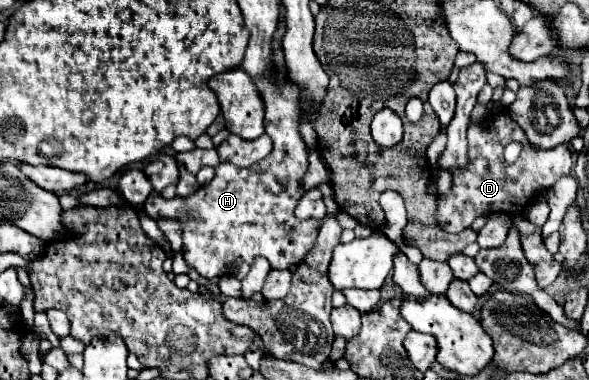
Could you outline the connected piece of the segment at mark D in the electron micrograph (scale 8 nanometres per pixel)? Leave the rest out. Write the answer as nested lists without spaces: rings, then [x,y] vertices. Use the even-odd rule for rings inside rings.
[[[492,112],[482,122],[470,122],[468,126],[468,164],[464,168],[450,170],[452,174],[452,190],[448,194],[438,196],[438,226],[448,230],[450,234],[458,234],[472,226],[478,216],[504,212],[512,218],[512,226],[518,230],[522,238],[522,250],[526,260],[532,264],[536,280],[542,288],[550,286],[562,272],[562,264],[554,260],[554,256],[546,250],[542,242],[542,228],[526,222],[522,218],[522,210],[534,202],[534,198],[548,190],[560,176],[570,174],[572,170],[572,148],[556,146],[552,150],[538,150],[526,142],[526,134],[520,126],[510,118],[508,112]],[[510,142],[520,142],[522,152],[516,162],[504,160],[504,148]]]

